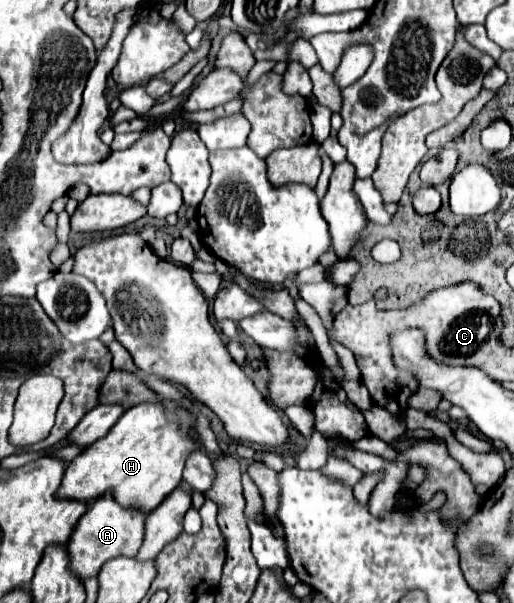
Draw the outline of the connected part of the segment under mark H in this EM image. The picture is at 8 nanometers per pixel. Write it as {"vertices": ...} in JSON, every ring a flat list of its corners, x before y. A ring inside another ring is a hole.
{"vertices":[[138,404,122,414,110,432,96,440,90,448,82,450,66,468,66,476,56,492,60,500,94,502,98,496,112,494,124,508,138,508,152,512,182,480,184,462,190,452,198,450,196,442,188,436,194,428,194,418,186,410,176,410,178,420,166,418,168,408,162,404]]}

